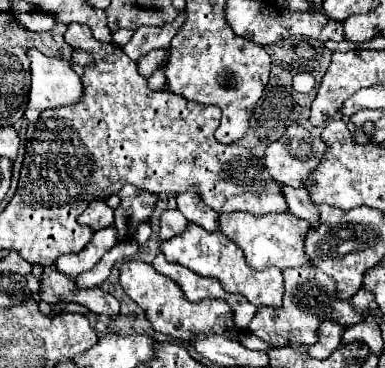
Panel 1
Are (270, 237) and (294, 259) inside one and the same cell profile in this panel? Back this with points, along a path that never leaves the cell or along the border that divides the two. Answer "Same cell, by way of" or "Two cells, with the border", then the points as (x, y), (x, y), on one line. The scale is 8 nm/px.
Same cell, by way of (284, 239)

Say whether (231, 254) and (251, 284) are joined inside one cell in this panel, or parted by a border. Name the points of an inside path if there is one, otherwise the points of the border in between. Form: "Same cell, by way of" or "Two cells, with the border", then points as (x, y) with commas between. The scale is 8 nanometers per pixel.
Same cell, by way of (244, 269)

